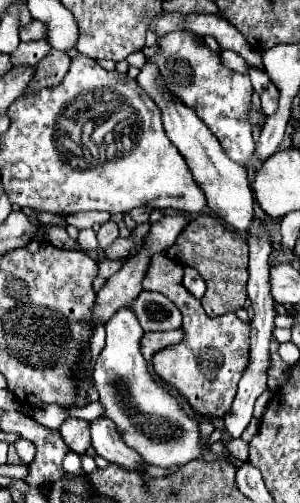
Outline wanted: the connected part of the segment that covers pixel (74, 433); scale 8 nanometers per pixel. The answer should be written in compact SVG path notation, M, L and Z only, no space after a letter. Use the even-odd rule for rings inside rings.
M68 418L66 422L62 422L58 432L64 438L66 446L76 454L84 454L84 450L90 446L90 432L86 420Z

